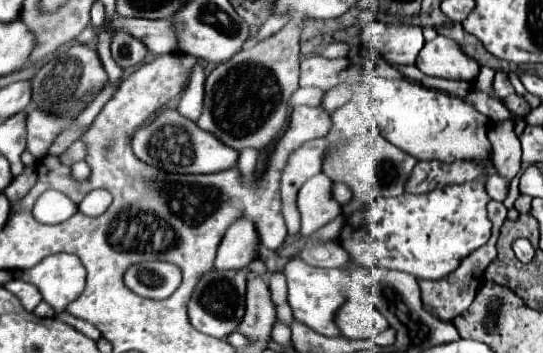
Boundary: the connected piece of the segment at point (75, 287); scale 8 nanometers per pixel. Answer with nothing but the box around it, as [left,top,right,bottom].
[18,254,86,314]

